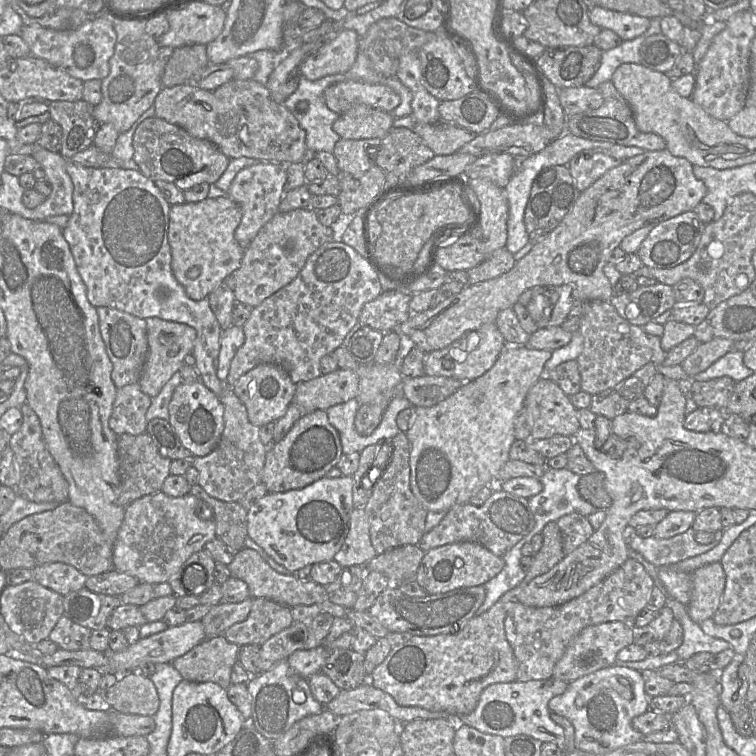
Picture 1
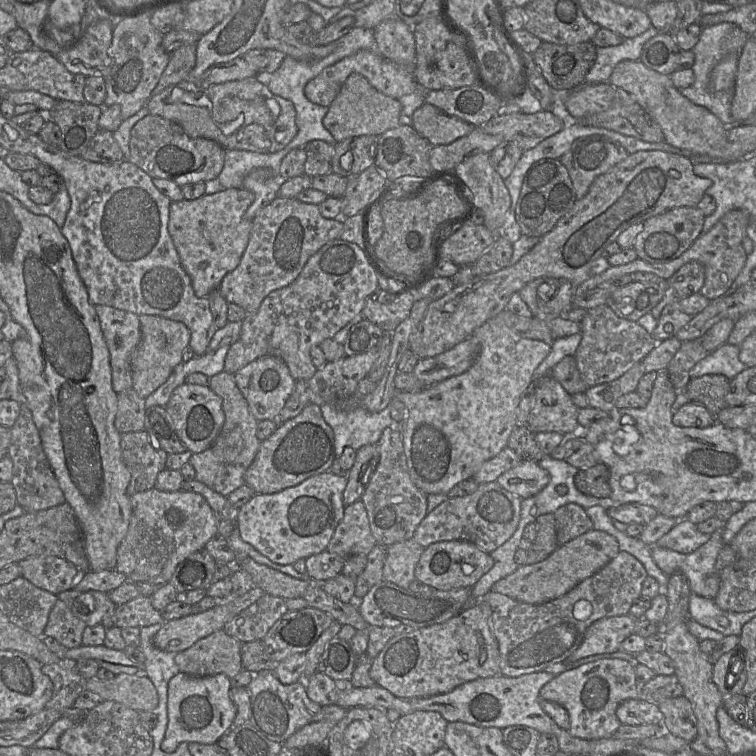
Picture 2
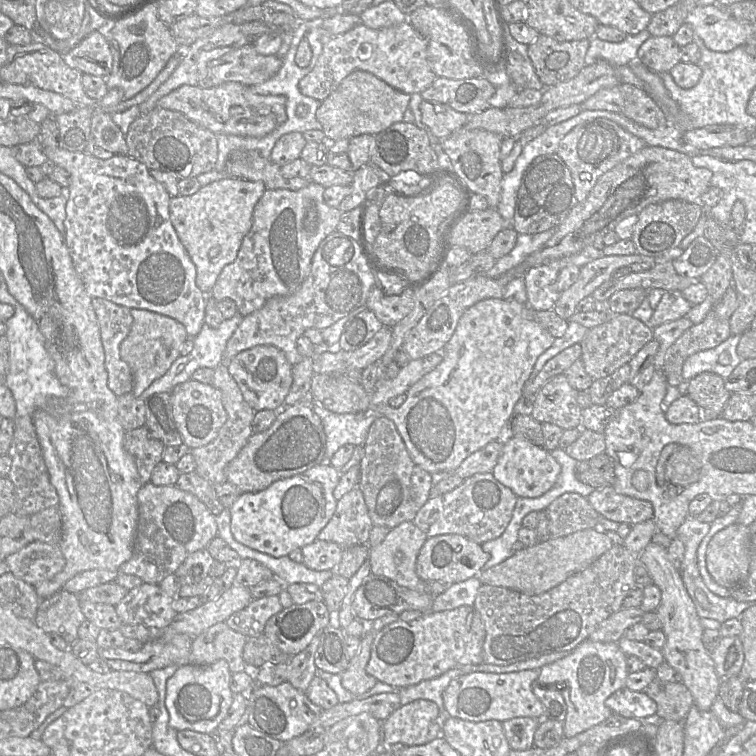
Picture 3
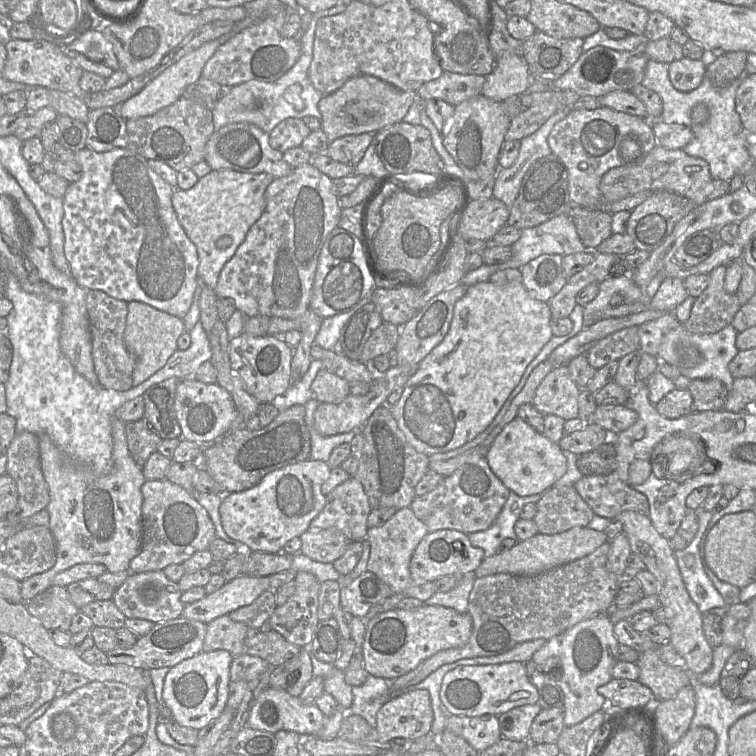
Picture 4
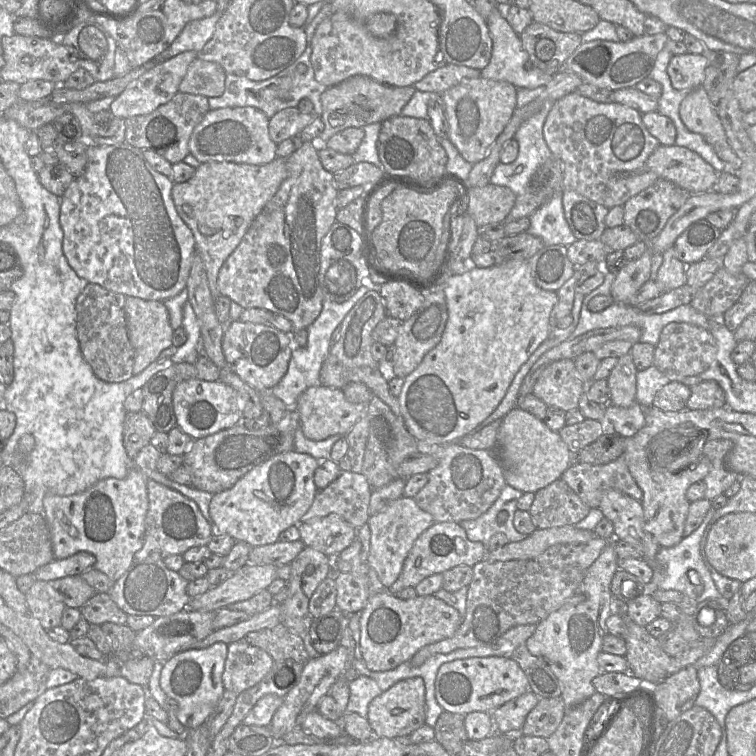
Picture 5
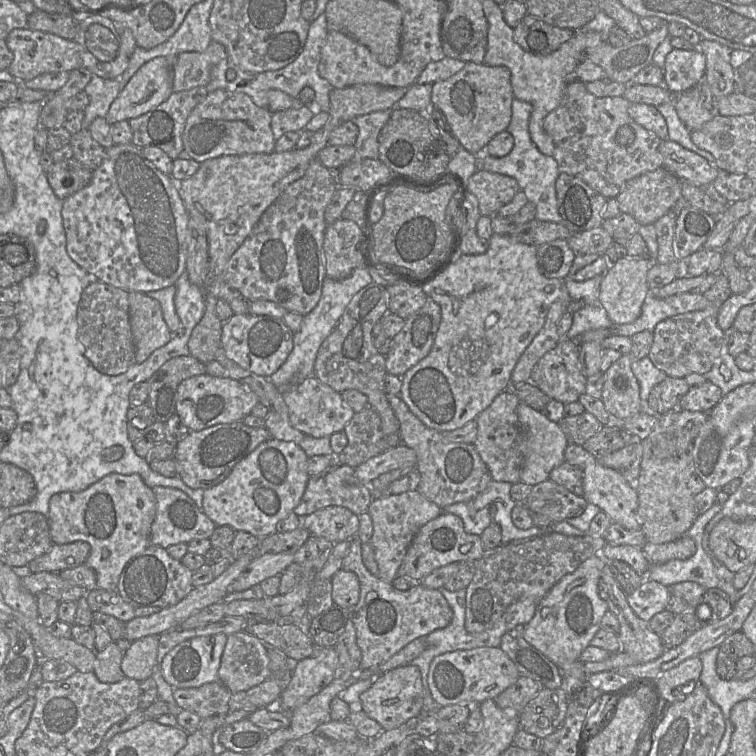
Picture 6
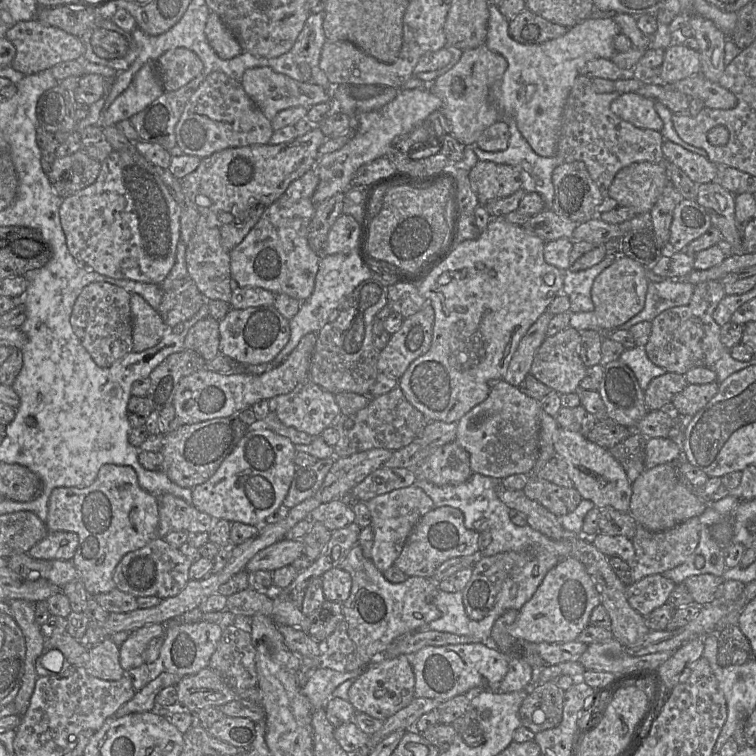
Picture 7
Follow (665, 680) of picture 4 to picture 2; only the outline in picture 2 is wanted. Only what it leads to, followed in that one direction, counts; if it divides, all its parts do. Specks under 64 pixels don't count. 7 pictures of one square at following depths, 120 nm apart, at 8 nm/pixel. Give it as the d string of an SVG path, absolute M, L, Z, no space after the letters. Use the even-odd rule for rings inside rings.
M683 695L677 698L669 698L657 703L663 714L663 723L673 735L691 743L698 736L696 717L689 700Z

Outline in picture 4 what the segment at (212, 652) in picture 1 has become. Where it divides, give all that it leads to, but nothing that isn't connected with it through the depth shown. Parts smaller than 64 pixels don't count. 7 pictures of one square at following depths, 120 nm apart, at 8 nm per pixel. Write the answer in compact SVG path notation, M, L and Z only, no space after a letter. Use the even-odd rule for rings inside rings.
M229 615L220 616L207 624L203 651L226 650L233 657L245 653L245 641L251 629L244 623L233 621Z

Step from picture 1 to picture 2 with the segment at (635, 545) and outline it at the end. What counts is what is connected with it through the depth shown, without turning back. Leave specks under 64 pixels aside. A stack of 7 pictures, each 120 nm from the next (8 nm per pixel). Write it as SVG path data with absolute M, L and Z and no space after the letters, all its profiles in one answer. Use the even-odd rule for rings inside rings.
M681 518L654 545L682 554L689 554L706 543L709 538L710 535L700 532L696 524L690 522L687 518Z

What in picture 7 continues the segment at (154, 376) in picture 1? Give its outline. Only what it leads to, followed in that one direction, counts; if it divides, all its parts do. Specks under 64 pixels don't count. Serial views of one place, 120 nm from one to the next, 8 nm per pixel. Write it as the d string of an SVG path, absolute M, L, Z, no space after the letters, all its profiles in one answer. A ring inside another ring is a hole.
M131 294L130 307L133 327L133 351L142 352L156 346L168 326L159 313L144 298Z

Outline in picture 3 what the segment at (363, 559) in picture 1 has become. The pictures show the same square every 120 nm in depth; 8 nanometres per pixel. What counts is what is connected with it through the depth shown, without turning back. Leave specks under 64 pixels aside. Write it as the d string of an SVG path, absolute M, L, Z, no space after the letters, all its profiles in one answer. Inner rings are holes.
M359 486L337 501L336 510L317 539L338 544L343 549L367 545L374 524Z

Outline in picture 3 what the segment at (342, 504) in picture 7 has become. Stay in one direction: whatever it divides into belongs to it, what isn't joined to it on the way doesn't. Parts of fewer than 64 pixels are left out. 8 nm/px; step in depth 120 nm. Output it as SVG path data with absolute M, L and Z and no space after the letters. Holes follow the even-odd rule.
M316 539L302 547L303 564L315 571L335 570L343 557L343 548L330 541Z

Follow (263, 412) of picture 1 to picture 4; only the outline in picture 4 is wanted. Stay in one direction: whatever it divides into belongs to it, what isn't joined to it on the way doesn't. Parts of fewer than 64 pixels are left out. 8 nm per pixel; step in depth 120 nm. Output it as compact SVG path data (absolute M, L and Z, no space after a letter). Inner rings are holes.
M241 333L229 340L228 354L233 373L259 403L272 403L275 397L282 396L291 385L293 348L280 336L250 336Z

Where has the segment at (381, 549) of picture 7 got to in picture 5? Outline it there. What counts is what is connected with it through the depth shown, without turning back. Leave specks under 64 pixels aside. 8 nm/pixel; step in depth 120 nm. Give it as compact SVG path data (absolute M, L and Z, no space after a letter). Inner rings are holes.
M401 497L368 519L371 542L368 565L375 570L380 582L389 589L398 579L404 562L416 539L435 523L433 516L422 510L414 498Z

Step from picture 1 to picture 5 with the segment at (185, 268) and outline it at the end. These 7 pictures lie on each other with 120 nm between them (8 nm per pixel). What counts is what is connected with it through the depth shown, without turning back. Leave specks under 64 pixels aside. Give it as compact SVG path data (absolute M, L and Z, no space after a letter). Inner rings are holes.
M276 157L273 161L262 164L239 164L227 161L201 163L192 178L183 183L174 183L172 199L181 219L192 231L195 238L195 250L203 261L211 295L216 300L220 293L217 287L218 272L226 259L240 244L253 220L274 196L281 183L287 177L286 159Z

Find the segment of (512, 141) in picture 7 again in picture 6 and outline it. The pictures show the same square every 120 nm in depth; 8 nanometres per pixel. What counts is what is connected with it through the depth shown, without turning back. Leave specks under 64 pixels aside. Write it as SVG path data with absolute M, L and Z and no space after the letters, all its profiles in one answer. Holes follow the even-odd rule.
M514 98L512 102L511 121L507 131L514 137L514 146L511 152L504 157L494 157L483 152L478 156L478 169L495 172L513 177L518 182L528 201L536 206L536 219L555 223L563 223L558 212L556 180L559 176L559 166L554 156L547 156L540 152L533 143L529 133L529 120L533 106Z

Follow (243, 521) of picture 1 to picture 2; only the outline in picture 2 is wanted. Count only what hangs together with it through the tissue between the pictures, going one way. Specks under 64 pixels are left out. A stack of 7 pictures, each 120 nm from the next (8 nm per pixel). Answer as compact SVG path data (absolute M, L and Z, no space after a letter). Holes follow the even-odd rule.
M196 479L184 480L182 489L199 493L206 499L215 516L217 536L227 539L237 526L239 508L234 508L227 497Z

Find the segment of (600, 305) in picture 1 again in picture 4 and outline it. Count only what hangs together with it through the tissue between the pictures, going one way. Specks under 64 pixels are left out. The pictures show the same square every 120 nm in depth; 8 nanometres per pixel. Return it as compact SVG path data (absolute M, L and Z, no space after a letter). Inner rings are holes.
M632 326L599 340L588 352L589 364L597 369L612 361L619 361L640 348L639 327Z

